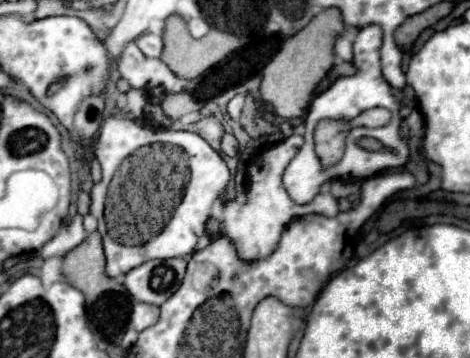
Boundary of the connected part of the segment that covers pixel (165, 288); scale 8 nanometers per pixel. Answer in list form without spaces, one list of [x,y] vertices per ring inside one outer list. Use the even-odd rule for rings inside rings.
[[[152,259],[124,275],[124,287],[140,303],[162,305],[182,283],[186,259]]]

